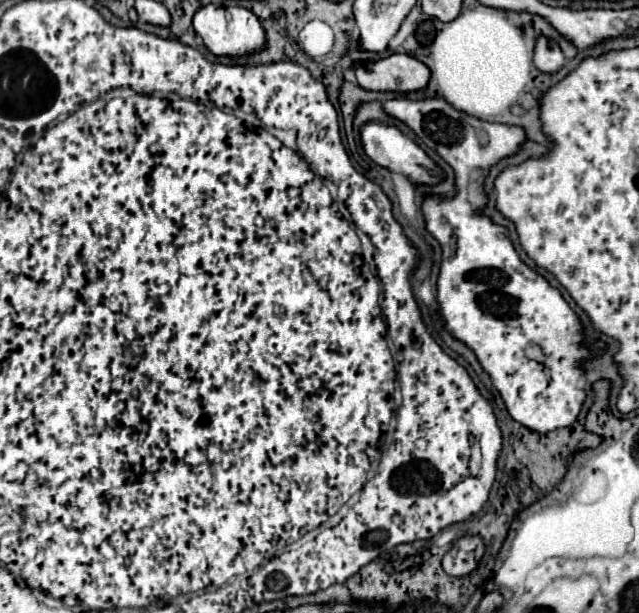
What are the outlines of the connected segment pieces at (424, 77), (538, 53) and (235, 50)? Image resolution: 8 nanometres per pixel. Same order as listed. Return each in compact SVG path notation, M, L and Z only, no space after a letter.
M389 55L377 63L355 67L357 83L367 91L411 93L427 87L431 71L425 63L409 55Z
M539 37L537 45L535 45L533 63L541 73L555 73L565 65L565 57L563 57L561 49L557 47L557 43L553 43L545 37Z
M207 5L201 7L193 17L193 27L197 35L203 39L205 47L213 55L227 55L227 57L241 57L249 53L257 53L265 47L265 29L259 23L259 19L245 7L233 5L233 7L219 7L219 5Z

